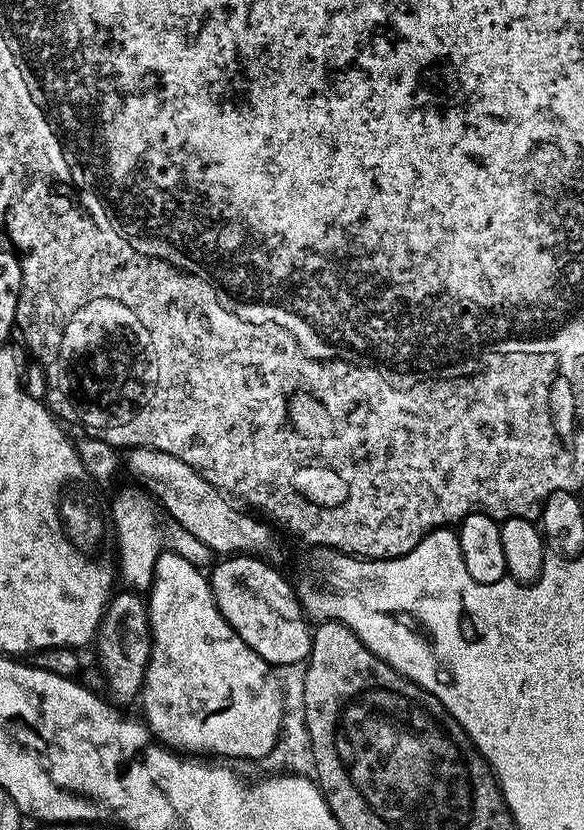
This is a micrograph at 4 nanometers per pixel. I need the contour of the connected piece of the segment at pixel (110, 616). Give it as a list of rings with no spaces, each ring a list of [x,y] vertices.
[[[117,591],[111,597],[100,629],[96,631],[94,649],[100,659],[100,668],[106,679],[112,683],[112,692],[120,704],[128,704],[137,699],[144,686],[144,671],[148,669],[148,657],[152,653],[152,638],[148,631],[148,609],[135,591]]]

